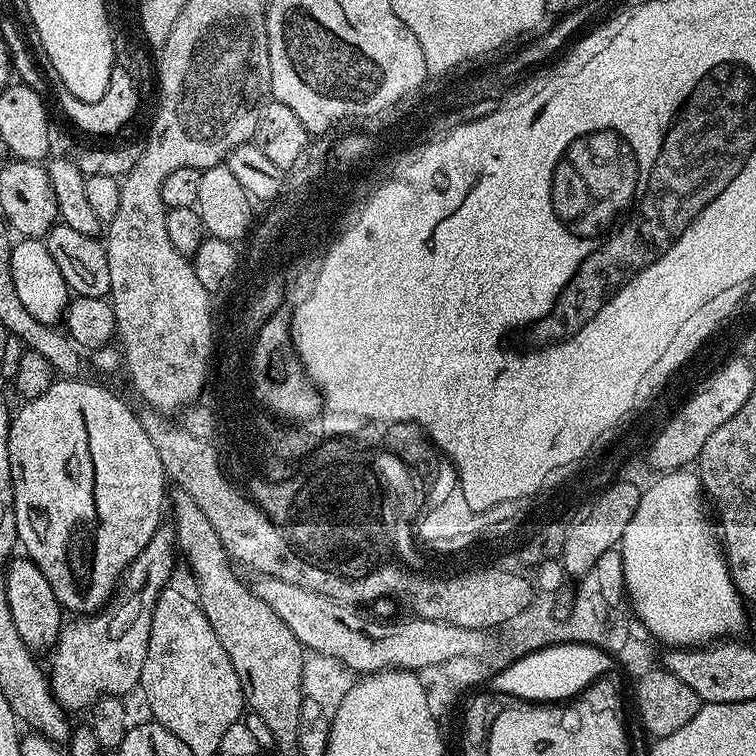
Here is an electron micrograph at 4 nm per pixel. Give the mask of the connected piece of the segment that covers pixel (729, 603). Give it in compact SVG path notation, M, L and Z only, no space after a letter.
M692 470L665 472L651 483L641 491L638 510L634 510L630 526L626 526L618 545L624 588L635 619L648 628L653 641L660 643L661 640L669 649L702 648L725 638L739 637L739 632L748 624L746 601L730 582L730 572L725 571L701 507L700 488Z

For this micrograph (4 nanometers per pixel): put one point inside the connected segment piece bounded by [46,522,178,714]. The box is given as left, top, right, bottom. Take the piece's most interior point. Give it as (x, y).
(100, 654)

